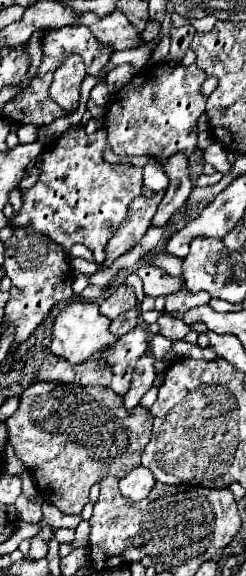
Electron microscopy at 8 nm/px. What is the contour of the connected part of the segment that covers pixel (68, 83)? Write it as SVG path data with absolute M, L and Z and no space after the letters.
M70 56L56 72L50 86L50 96L64 112L74 112L80 102L80 84L86 76L84 62L80 56Z

